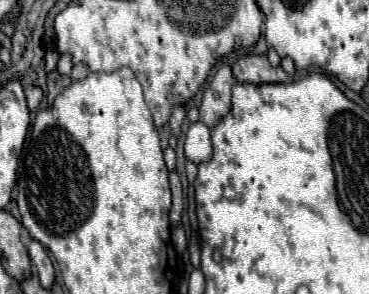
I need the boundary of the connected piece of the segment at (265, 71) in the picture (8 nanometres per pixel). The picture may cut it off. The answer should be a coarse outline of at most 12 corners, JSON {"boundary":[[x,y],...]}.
{"boundary":[[247,55],[233,63],[239,83],[285,83],[281,67],[265,55]]}

